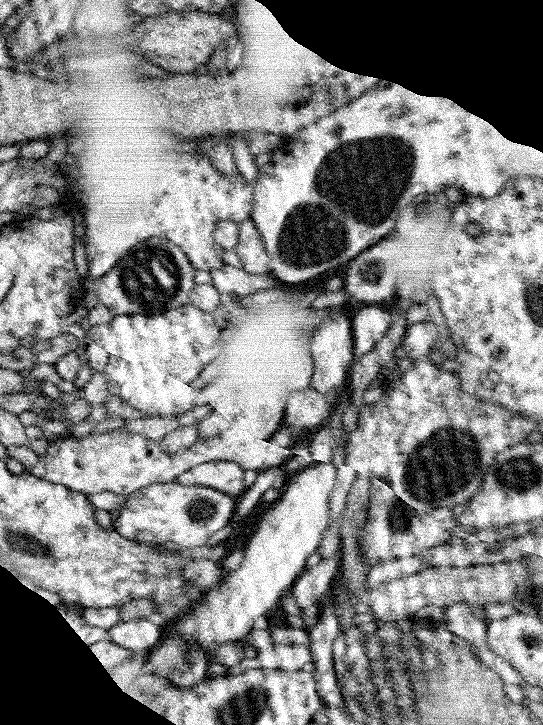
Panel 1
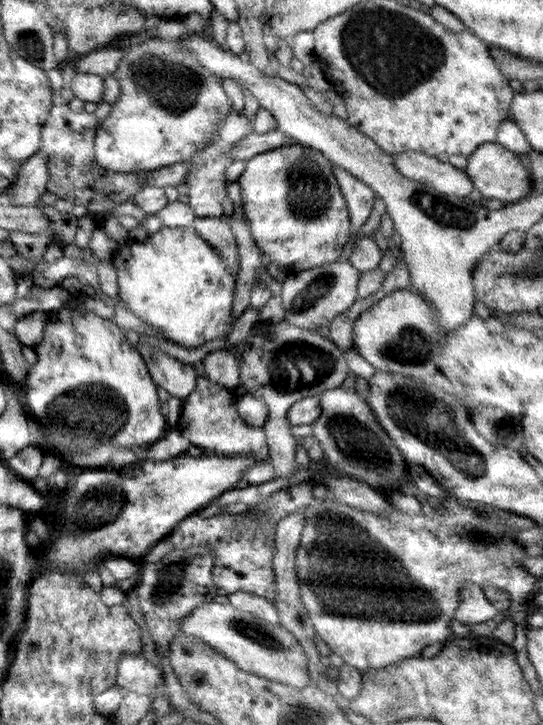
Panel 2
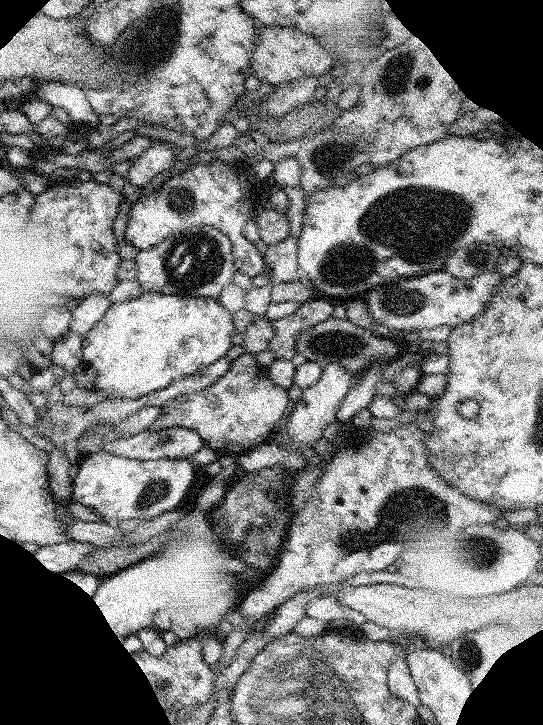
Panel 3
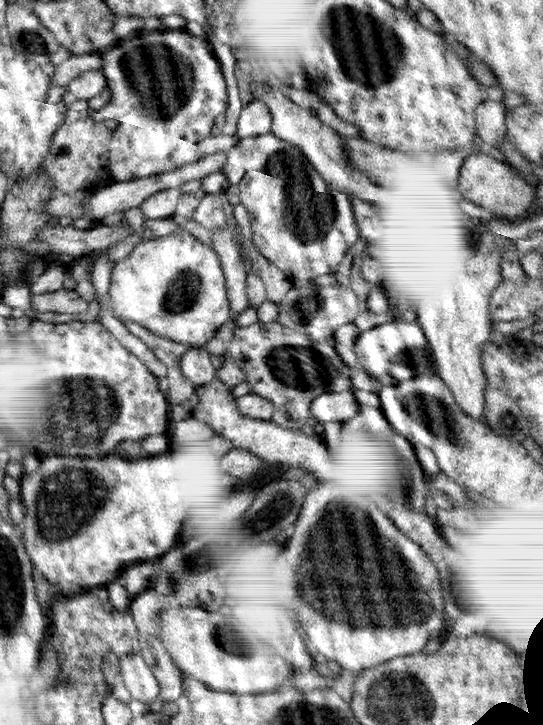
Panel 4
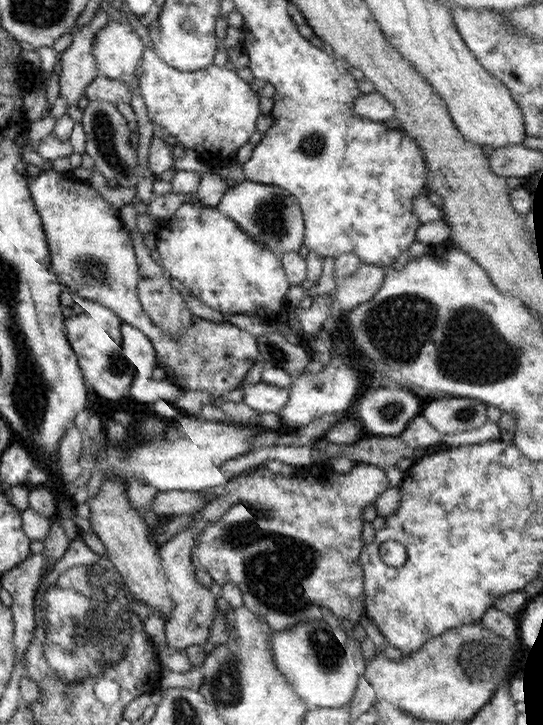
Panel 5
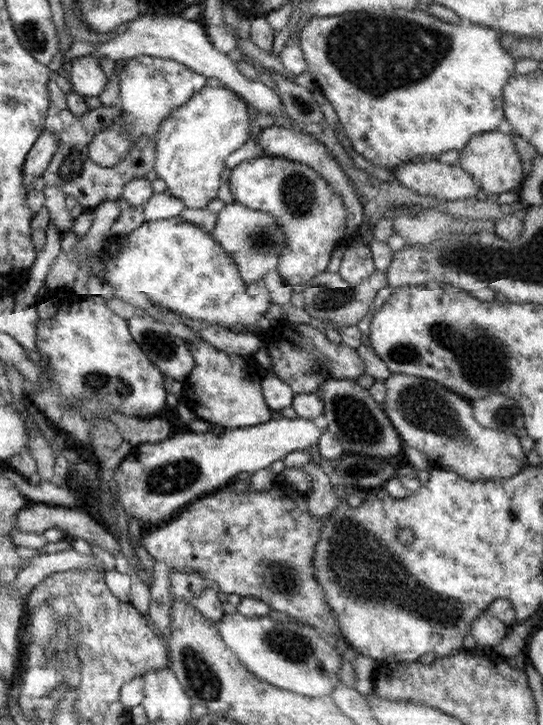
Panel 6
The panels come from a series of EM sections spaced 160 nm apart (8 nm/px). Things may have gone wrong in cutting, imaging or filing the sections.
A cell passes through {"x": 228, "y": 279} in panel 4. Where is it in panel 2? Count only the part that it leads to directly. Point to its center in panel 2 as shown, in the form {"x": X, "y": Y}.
{"x": 215, "y": 230}

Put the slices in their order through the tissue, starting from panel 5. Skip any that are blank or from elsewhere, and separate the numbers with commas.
5, 1, 3, 6, 2, 4

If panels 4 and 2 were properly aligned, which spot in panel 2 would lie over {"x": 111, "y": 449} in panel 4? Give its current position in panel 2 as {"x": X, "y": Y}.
{"x": 123, "y": 466}

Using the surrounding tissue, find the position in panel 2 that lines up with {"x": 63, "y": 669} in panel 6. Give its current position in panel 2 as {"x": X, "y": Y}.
{"x": 44, "y": 671}

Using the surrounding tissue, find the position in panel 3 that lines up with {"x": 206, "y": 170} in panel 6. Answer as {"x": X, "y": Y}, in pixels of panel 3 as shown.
{"x": 96, "y": 261}

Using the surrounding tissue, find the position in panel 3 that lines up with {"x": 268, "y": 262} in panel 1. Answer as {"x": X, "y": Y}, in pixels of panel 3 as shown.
{"x": 301, "y": 272}

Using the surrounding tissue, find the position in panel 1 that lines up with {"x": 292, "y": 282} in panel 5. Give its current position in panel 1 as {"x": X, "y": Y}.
{"x": 214, "y": 293}

